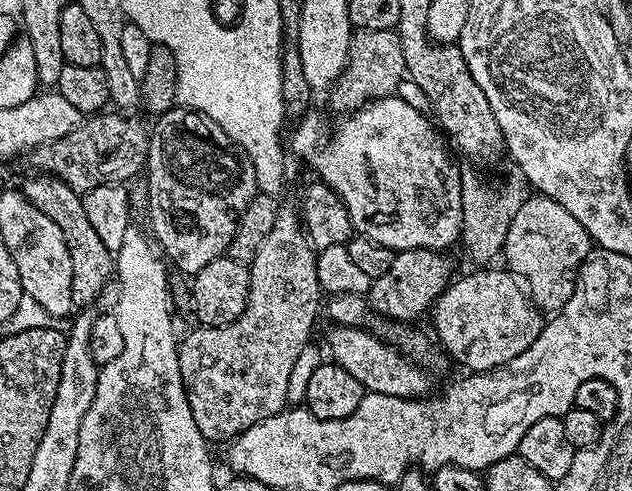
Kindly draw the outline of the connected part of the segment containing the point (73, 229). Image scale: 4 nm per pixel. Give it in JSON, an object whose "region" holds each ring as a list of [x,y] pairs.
{"region":[[[37,173],[32,176],[24,185],[21,185],[22,193],[37,209],[49,215],[62,230],[73,265],[72,299],[76,306],[87,305],[98,297],[109,277],[112,278],[114,272],[113,253],[106,249],[105,245],[102,244],[101,237],[94,232],[93,225],[90,224],[89,217],[86,216],[80,192],[65,185],[64,182],[53,175]]]}

